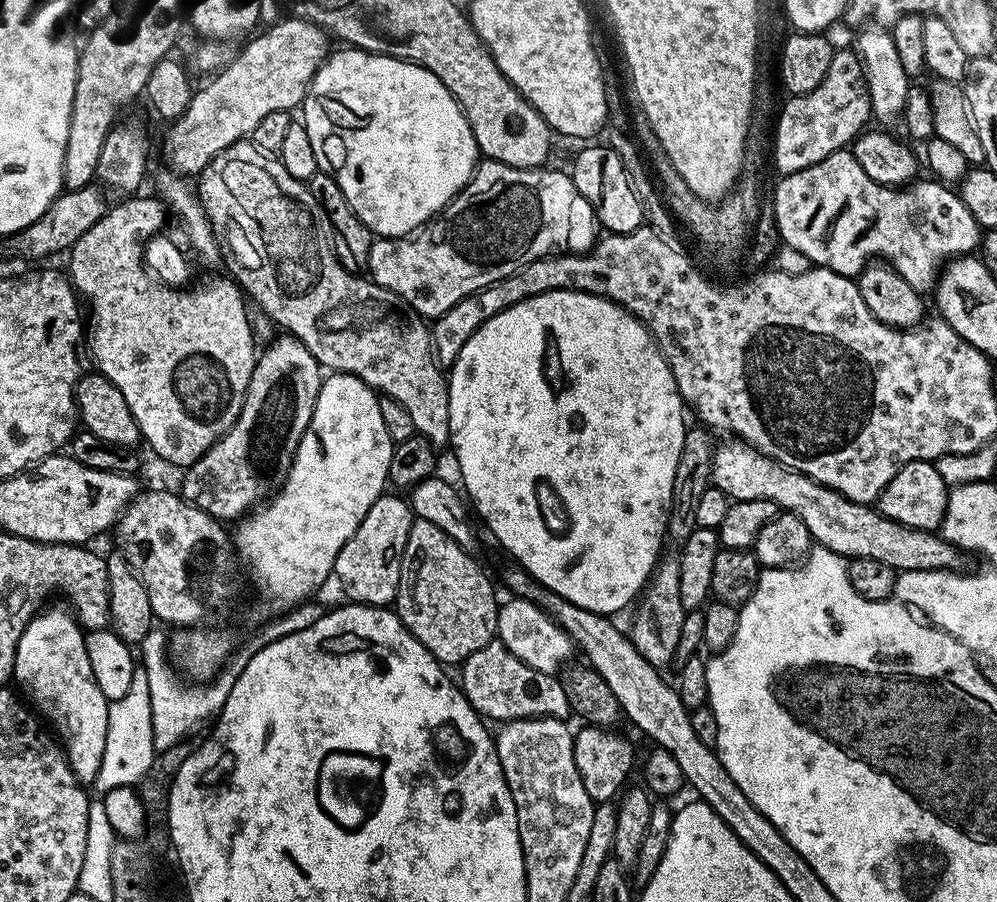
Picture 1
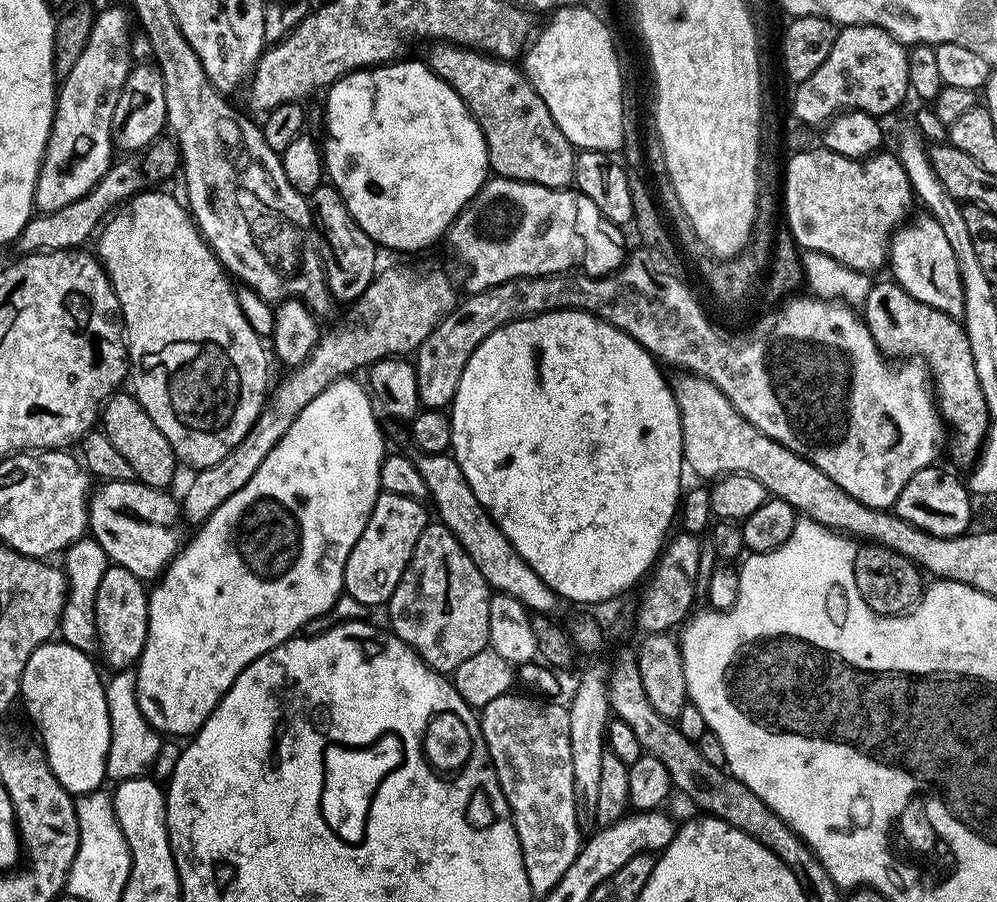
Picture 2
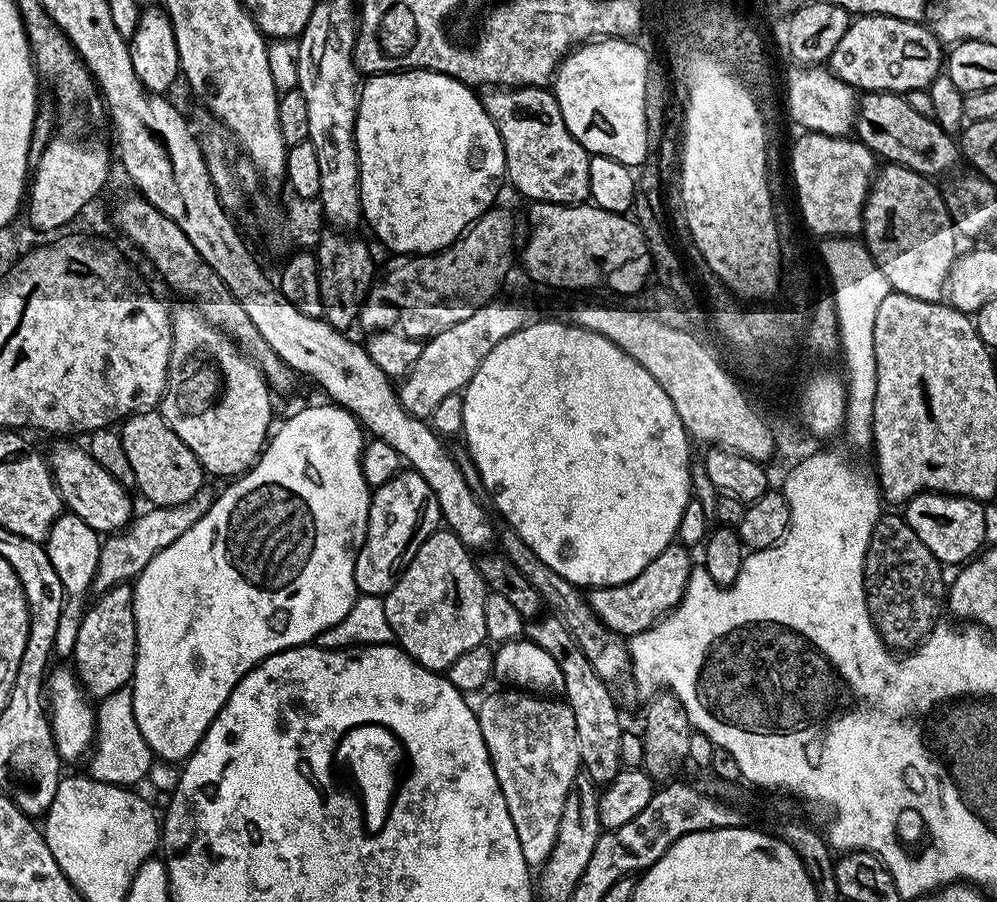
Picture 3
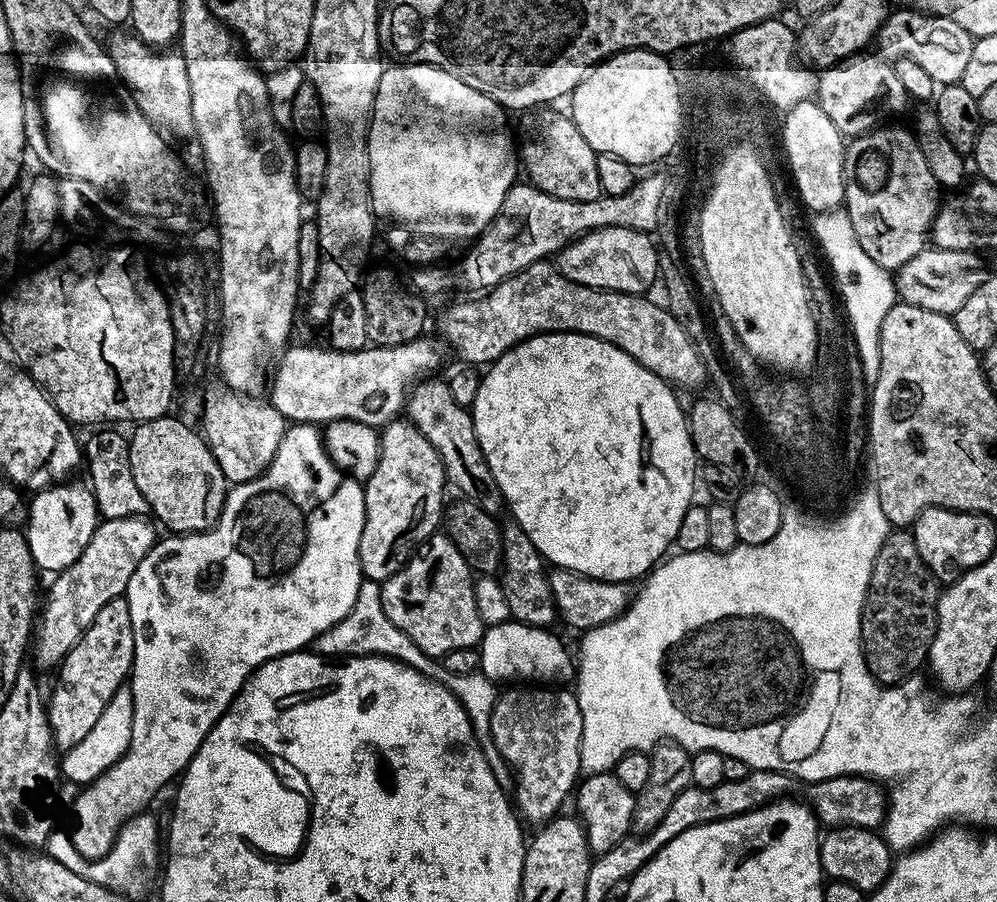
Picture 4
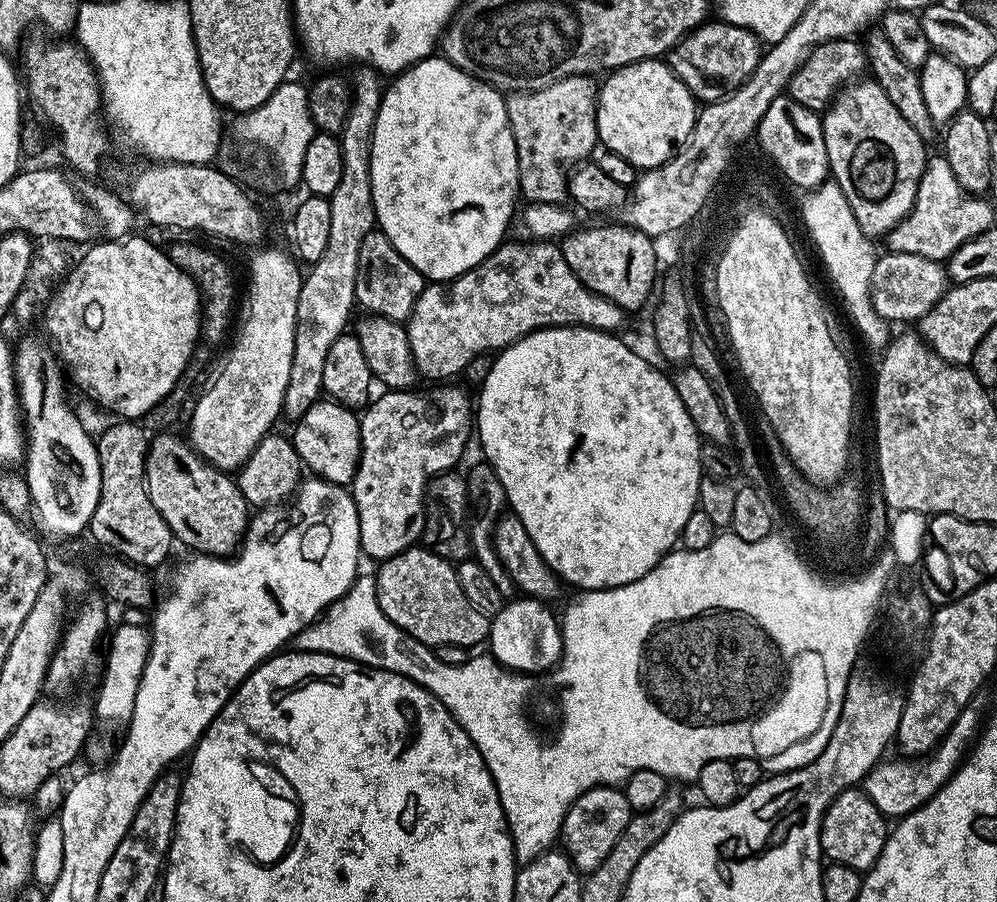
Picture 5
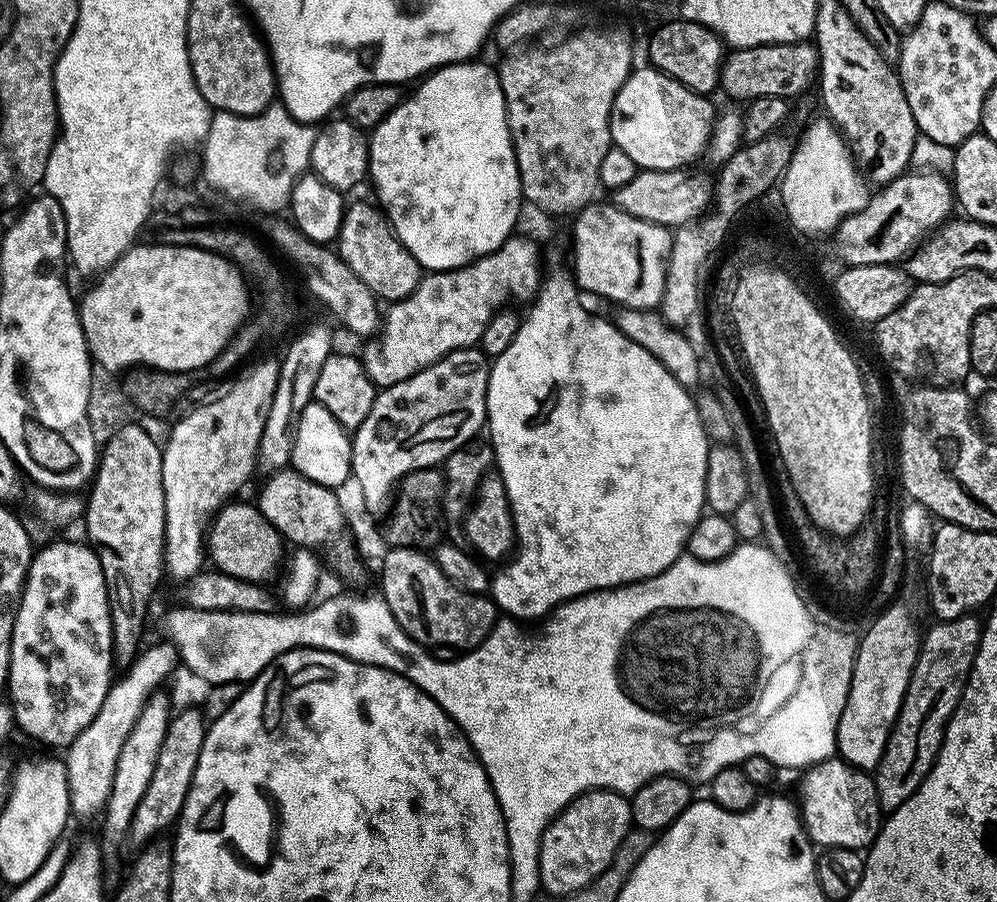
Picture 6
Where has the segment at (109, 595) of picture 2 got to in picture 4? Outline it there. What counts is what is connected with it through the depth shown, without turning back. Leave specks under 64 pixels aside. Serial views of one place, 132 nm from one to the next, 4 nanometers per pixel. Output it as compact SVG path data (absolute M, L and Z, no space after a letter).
M127 595L114 598L94 614L94 622L86 626L82 638L72 647L63 660L58 665L60 677L56 680L56 689L46 700L46 711L48 714L48 724L52 728L54 744L61 753L68 752L78 742L82 741L86 734L90 733L98 718L102 715L102 710L106 709L106 704L115 692L126 684L129 679L132 663L134 662L134 626L130 626L130 606Z

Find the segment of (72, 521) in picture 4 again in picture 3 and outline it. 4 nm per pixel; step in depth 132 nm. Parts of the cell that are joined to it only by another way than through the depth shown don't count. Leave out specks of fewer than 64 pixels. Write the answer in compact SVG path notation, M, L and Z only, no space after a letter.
M62 514L50 526L46 547L50 556L50 562L58 578L62 578L65 599L62 618L58 618L58 635L54 637L54 652L57 657L71 657L74 650L74 642L78 642L78 626L80 619L86 611L86 604L80 600L72 600L72 596L84 596L93 587L96 571L98 570L98 558L100 557L100 546L102 543L101 533L95 532L82 518L71 514Z

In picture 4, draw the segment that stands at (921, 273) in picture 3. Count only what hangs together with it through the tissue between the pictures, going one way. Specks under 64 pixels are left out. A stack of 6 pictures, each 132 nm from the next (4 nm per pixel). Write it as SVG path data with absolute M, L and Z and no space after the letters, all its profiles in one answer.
M888 127L857 136L845 147L843 207L862 250L878 266L897 270L929 243L942 192L934 174L930 174L930 166L926 166L915 135L909 129Z

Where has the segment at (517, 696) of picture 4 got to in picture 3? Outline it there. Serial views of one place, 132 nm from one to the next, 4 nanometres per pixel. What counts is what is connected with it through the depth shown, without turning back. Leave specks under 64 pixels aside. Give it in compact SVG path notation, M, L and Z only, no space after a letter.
M523 690L500 691L504 692L489 691L483 697L485 700L480 708L478 704L480 729L492 759L498 786L502 790L502 798L506 798L506 810L510 810L510 822L514 822L514 830L518 834L518 846L522 846L522 858L526 858L529 869L539 870L550 858L550 850L554 850L558 826L562 822L562 806L566 806L572 783L582 772L574 710L570 710L570 706L560 698L541 698Z

